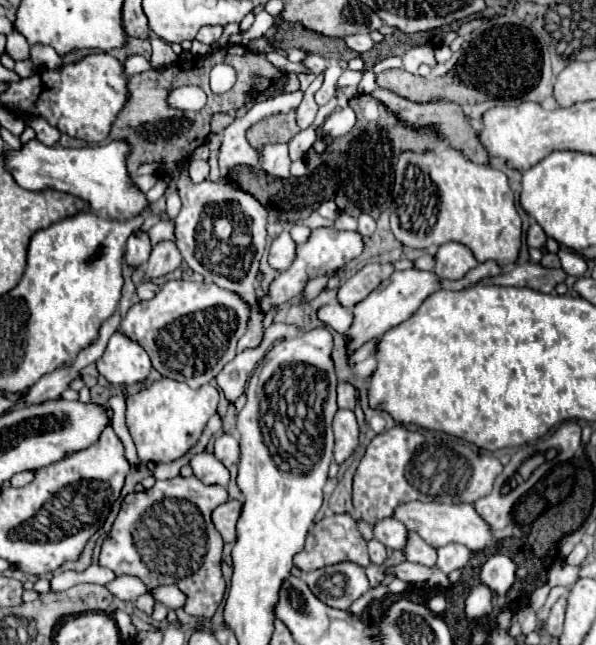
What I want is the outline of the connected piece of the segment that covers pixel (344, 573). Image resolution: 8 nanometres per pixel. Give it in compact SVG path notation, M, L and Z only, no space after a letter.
M339 562L307 572L305 582L321 602L341 610L349 610L349 606L369 590L365 570L353 562Z

